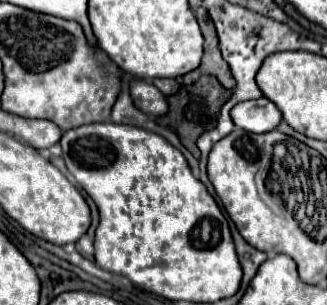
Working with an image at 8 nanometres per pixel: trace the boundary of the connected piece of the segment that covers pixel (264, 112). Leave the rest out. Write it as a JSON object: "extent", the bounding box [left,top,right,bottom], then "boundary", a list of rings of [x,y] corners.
{"extent":[231,97,283,133],"boundary":[[[267,97],[237,103],[231,109],[231,117],[233,117],[233,123],[237,127],[251,131],[251,133],[273,131],[283,119],[279,109]]]}

